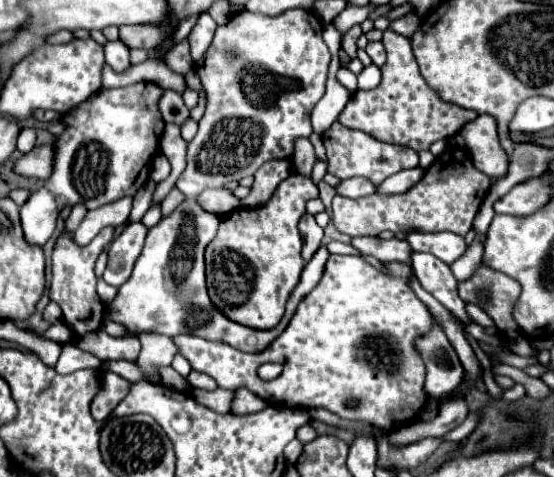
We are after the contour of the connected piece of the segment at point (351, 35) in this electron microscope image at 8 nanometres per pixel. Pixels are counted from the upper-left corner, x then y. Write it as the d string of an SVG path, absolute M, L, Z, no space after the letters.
M355 24L345 36L343 36L343 40L341 40L341 48L347 52L347 56L349 58L357 58L357 38L361 36L363 32L361 32L361 26L359 24Z

